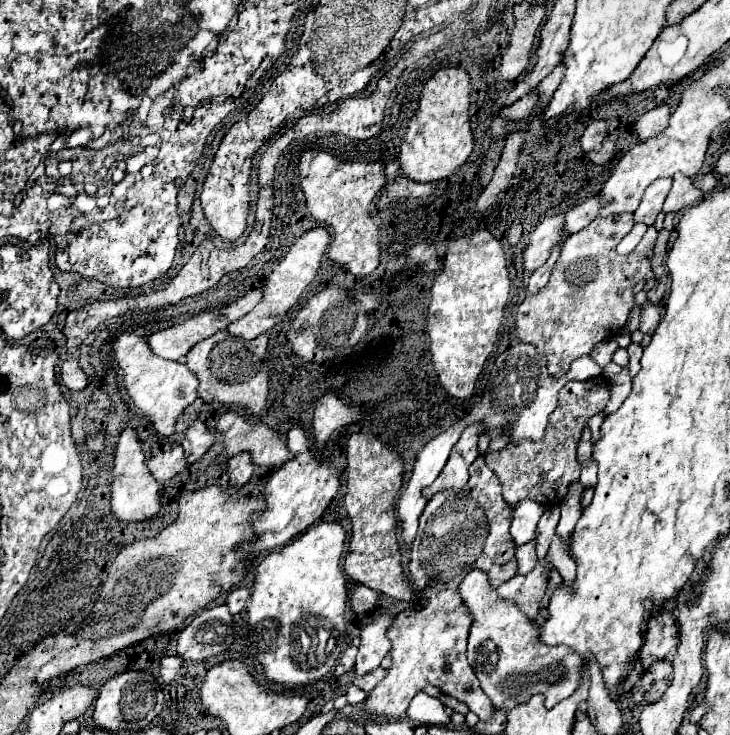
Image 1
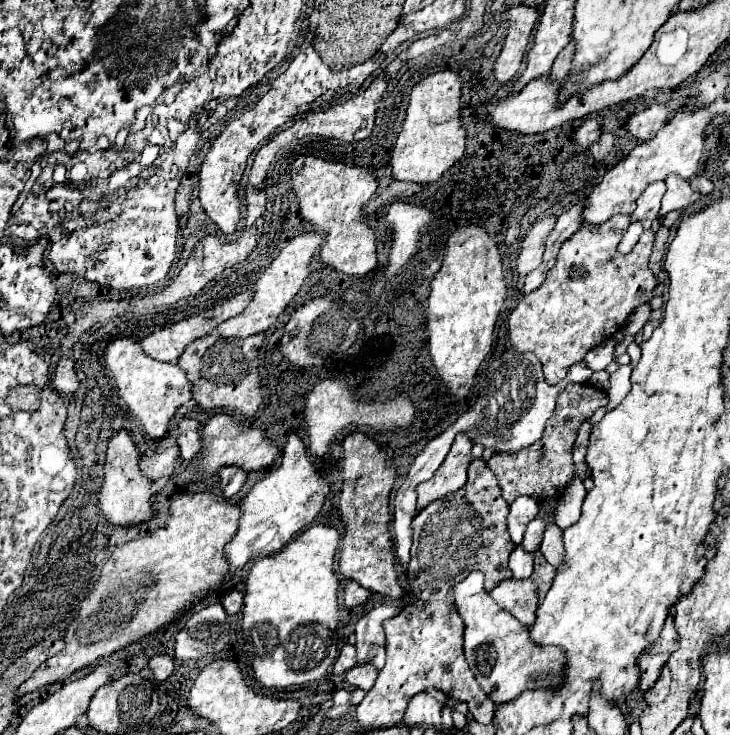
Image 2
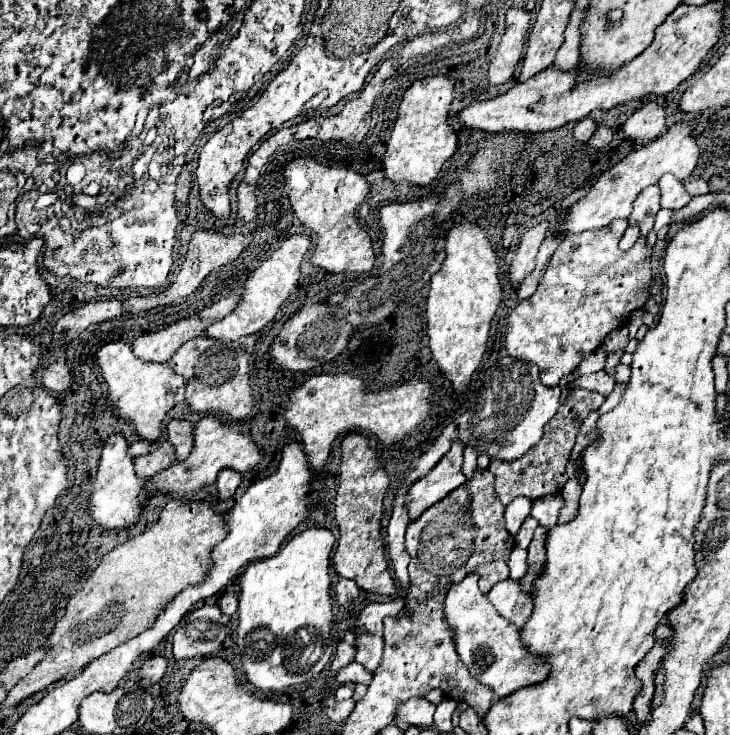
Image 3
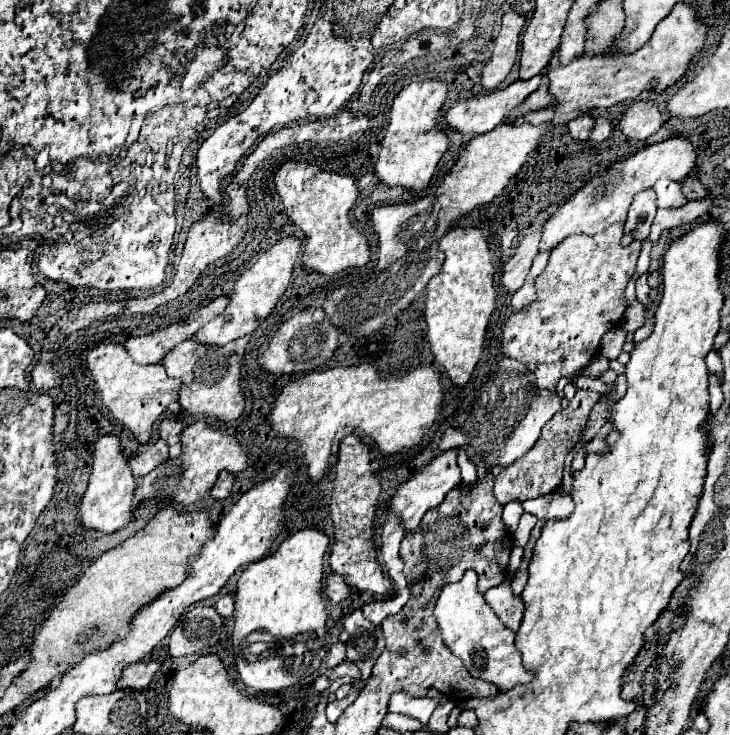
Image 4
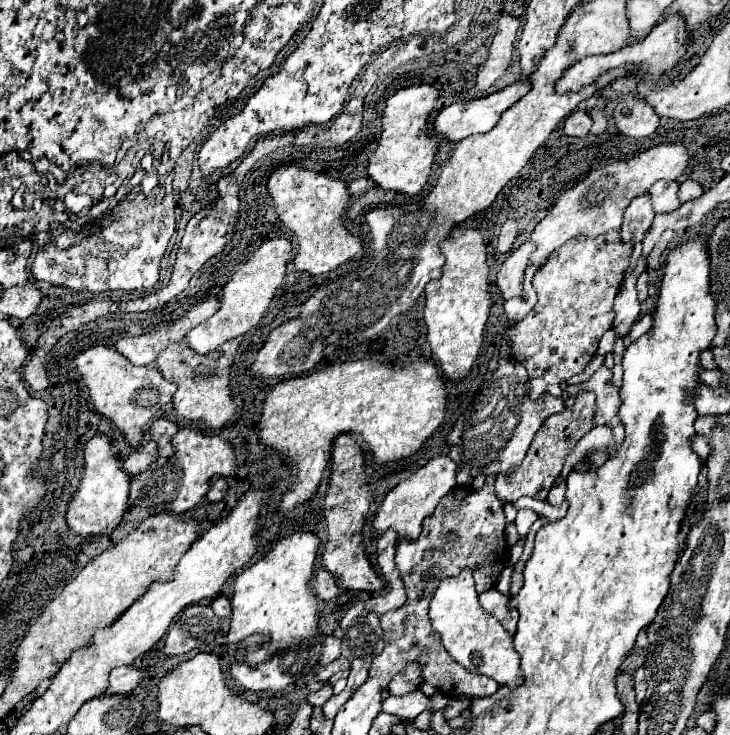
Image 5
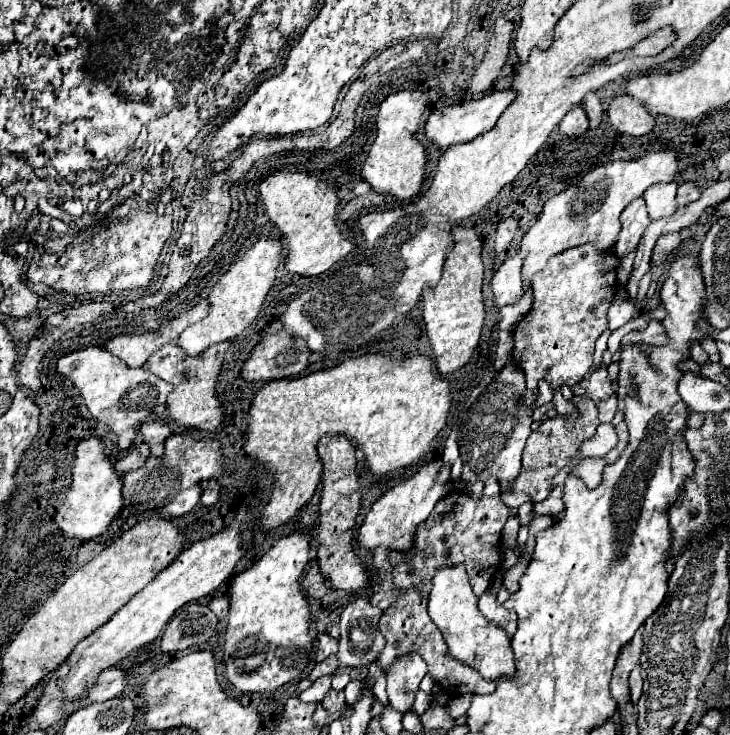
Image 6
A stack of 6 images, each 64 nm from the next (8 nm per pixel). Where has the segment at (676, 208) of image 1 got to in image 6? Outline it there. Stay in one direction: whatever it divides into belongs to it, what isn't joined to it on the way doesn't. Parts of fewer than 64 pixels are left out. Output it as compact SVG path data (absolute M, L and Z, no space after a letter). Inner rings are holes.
M676 182L654 184L644 192L642 198L648 206L648 216L652 222L668 218L668 216L672 216L672 212L676 212L676 202L674 202L676 188L678 188Z

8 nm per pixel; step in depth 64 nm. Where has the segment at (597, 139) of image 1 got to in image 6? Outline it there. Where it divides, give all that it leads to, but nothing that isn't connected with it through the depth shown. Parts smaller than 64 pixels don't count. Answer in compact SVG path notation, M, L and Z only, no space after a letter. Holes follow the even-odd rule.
M580 104L572 106L572 108L566 112L566 116L560 120L560 124L558 124L558 130L560 130L560 134L564 134L564 136L584 134L586 128L588 128L588 118L586 118L586 112L584 112L584 108L582 108Z

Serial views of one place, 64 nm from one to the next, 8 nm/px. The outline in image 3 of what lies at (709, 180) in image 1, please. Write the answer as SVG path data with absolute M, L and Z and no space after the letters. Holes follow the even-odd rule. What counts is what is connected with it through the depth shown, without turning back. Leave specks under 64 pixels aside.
M702 178L686 180L686 190L690 196L702 196L702 194L708 194L708 184Z

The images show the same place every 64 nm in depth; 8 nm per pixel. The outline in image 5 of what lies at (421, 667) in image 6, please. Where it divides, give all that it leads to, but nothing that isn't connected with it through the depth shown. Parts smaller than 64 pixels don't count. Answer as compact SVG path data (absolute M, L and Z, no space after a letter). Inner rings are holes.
M408 664L398 672L392 682L388 684L388 692L392 696L404 696L408 692L414 692L420 686L420 664Z

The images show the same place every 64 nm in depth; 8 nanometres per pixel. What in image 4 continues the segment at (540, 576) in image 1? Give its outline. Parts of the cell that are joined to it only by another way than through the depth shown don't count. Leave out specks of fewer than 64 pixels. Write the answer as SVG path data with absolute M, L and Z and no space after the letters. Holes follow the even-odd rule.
M500 584L500 586L490 588L484 594L484 600L486 600L486 604L490 604L490 608L502 620L502 624L506 624L512 632L518 630L522 612L524 612L524 604L522 604L520 596L512 594L510 584Z

